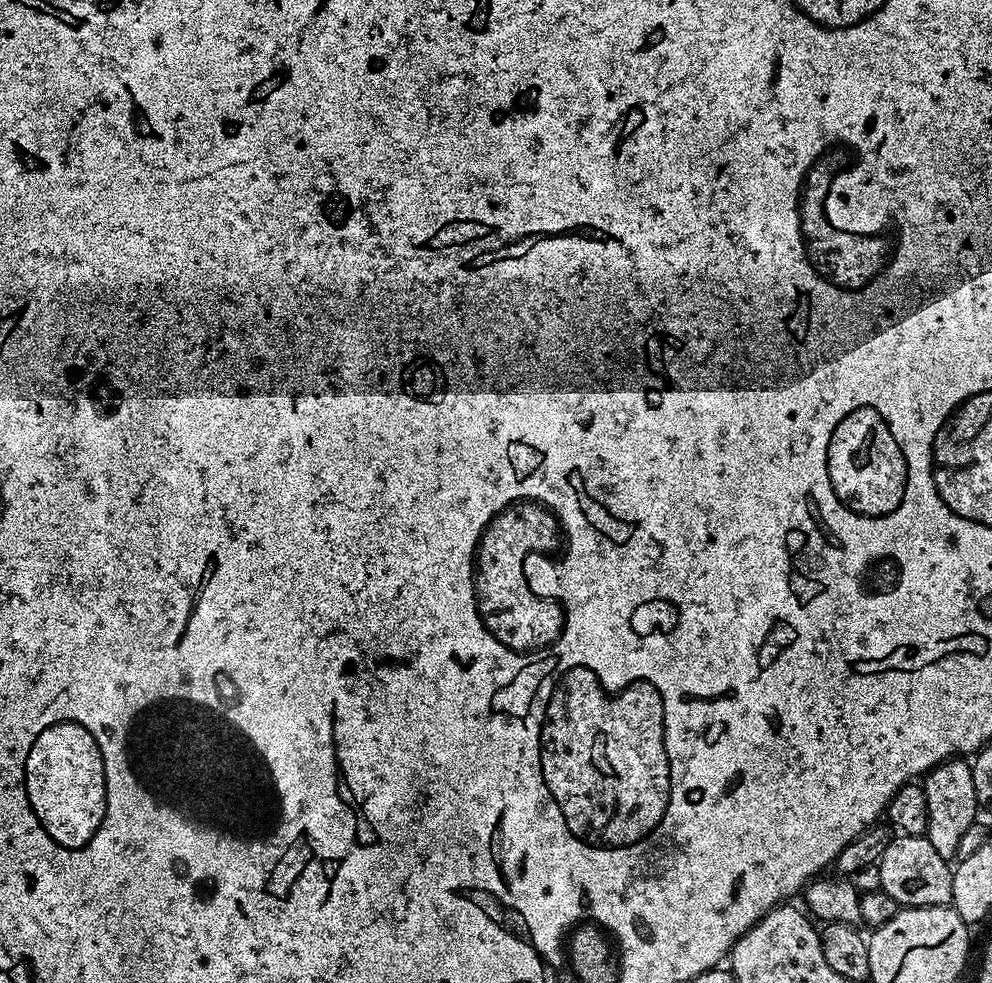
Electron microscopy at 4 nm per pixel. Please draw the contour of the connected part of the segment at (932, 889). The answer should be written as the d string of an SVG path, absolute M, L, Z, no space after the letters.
M903 834L893 835L890 846L886 846L886 854L882 854L878 865L882 874L882 882L880 883L880 891L890 894L890 898L894 898L894 902L898 902L905 908L929 908L930 906L948 906L952 902L952 868L949 861L942 858L942 854L938 854L938 850L934 850L934 846L930 846L927 835L922 836L906 836Z

